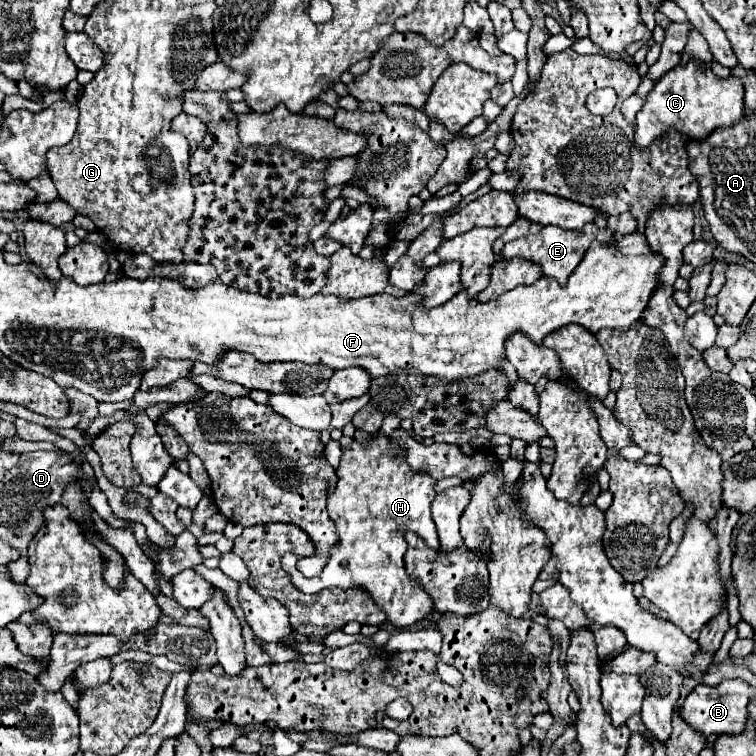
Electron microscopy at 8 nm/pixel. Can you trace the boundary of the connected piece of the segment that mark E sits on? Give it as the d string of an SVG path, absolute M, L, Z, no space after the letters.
M588 223L583 229L575 229L575 231L565 231L565 229L555 227L555 225L547 225L537 235L529 235L527 239L521 237L521 239L515 239L515 241L507 243L505 249L503 249L503 255L517 255L517 257L523 257L523 259L529 259L529 261L537 263L541 267L543 275L557 279L559 285L563 287L567 283L567 277L573 273L573 269L583 259L585 251L596 239L596 233L598 232L598 227L593 223Z

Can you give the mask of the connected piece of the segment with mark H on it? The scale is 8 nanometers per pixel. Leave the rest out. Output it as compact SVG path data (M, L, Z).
M373 435L373 443L369 447L353 441L343 451L341 465L337 469L337 477L339 477L339 481L337 481L335 489L331 489L331 497L327 501L327 511L329 511L329 515L337 527L337 535L339 535L339 547L335 547L337 551L331 553L322 573L313 579L305 579L297 571L298 558L295 554L291 554L293 552L287 552L281 557L281 567L285 569L285 573L289 573L293 587L303 593L317 593L323 587L341 589L359 587L359 589L367 591L373 597L375 605L387 613L387 621L395 629L407 629L407 627L417 625L419 621L423 621L427 617L427 613L431 613L431 599L405 573L405 563L403 563L403 555L407 549L405 533L411 531L411 533L419 535L431 549L439 551L437 527L431 517L431 503L435 499L435 491L433 491L435 479L421 477L419 473L411 473L409 465L401 459L401 449L397 449L397 445L391 445L389 439L383 435Z

